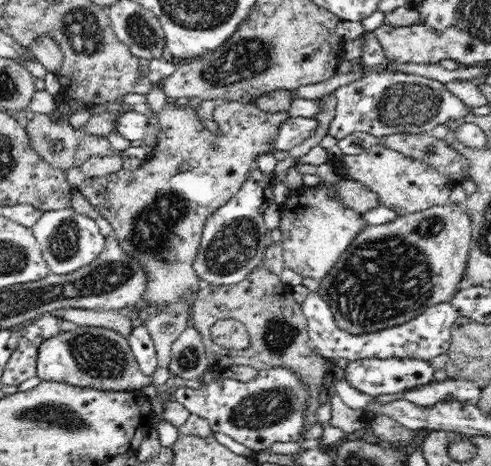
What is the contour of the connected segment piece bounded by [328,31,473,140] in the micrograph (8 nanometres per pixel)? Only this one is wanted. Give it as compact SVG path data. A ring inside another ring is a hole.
M373 31L364 32L364 40L363 40L363 47L362 47L361 53L362 53L362 56L360 59L362 62L362 67L364 69L364 76L362 76L362 79L353 81L352 83L348 85L348 88L345 88L345 89L338 88L338 90L335 91L335 96L338 102L336 104L335 116L333 117L333 120L331 121L331 124L329 127L329 133L328 133L328 135L334 137L335 139L342 140L342 138L346 138L346 136L354 132L366 132L367 134L372 134L377 137L390 135L390 134L431 133L432 130L438 125L448 124L454 119L460 119L461 117L466 117L467 115L472 114L473 109L464 105L464 103L460 101L460 98L452 95L452 93L450 93L450 91L446 89L446 84L442 84L438 82L438 80L425 78L424 76L416 76L416 74L405 75L404 72L392 72L388 69L384 69L386 68L386 64L388 64L388 61L390 60L388 60L384 56L384 52L382 52L380 44L377 44L376 37L373 36Z

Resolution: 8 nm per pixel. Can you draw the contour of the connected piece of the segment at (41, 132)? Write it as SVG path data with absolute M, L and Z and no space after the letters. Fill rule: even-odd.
M34 114L25 128L29 147L50 166L67 171L74 167L78 140L74 138L74 128L68 126L68 118L54 122L48 114Z

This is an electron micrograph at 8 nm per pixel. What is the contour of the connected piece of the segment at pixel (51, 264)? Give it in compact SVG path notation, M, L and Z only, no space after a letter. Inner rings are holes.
M72 206L44 211L31 230L40 245L50 273L55 275L70 274L85 267L96 260L105 248L105 236L101 234L95 220L79 214Z

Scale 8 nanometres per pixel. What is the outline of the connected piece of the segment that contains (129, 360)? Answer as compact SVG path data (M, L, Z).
M80 325L46 340L40 346L37 376L42 381L65 382L72 386L92 387L105 391L138 391L151 383L150 378L140 371L126 336L110 329Z

